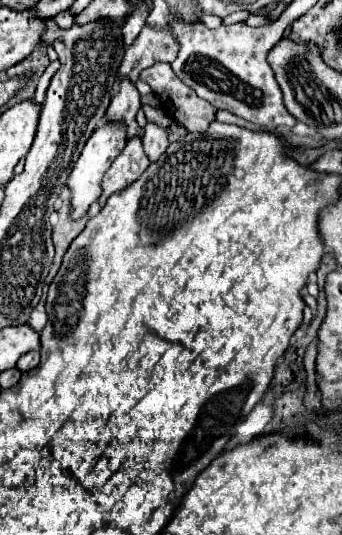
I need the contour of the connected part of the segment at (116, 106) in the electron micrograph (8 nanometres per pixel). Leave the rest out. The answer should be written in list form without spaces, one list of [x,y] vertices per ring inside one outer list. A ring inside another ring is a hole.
[[[126,78],[118,80],[118,92],[112,96],[112,102],[108,106],[108,118],[110,120],[122,120],[128,128],[128,138],[140,134],[140,128],[136,124],[136,112],[140,110],[140,94],[136,90],[136,82],[128,82]]]

